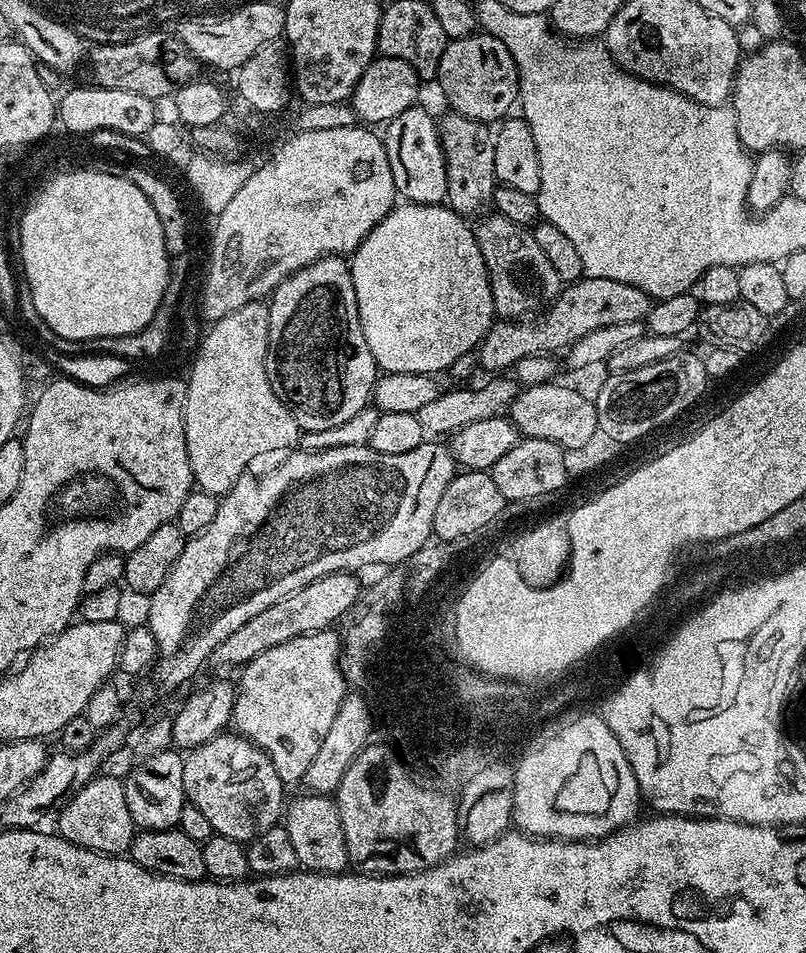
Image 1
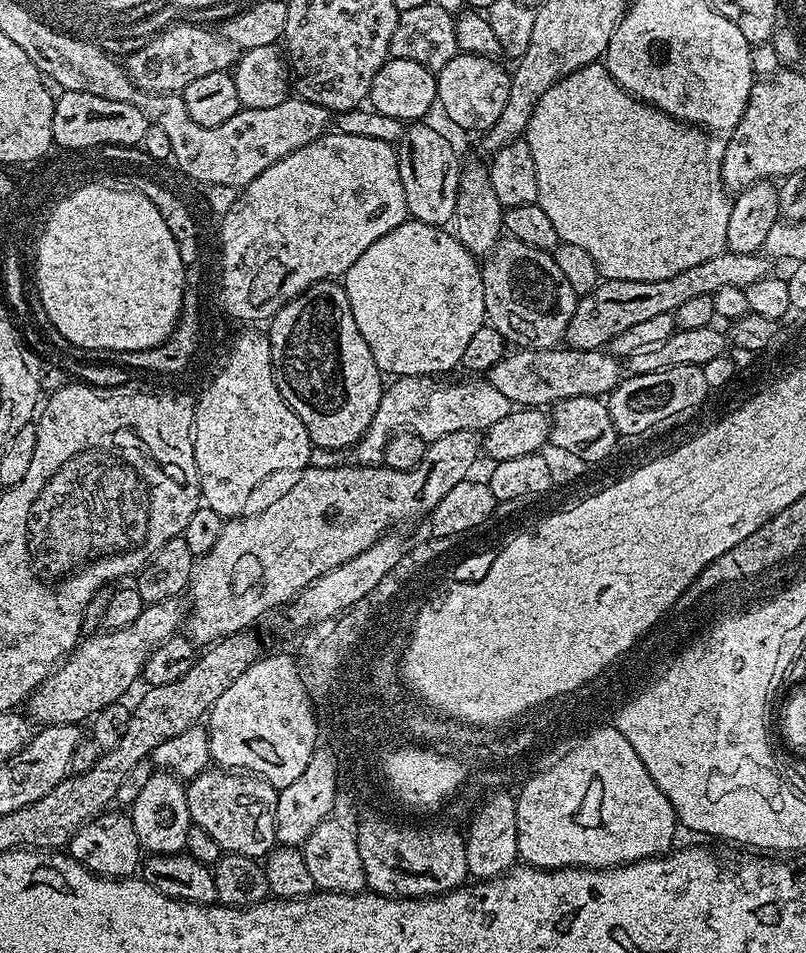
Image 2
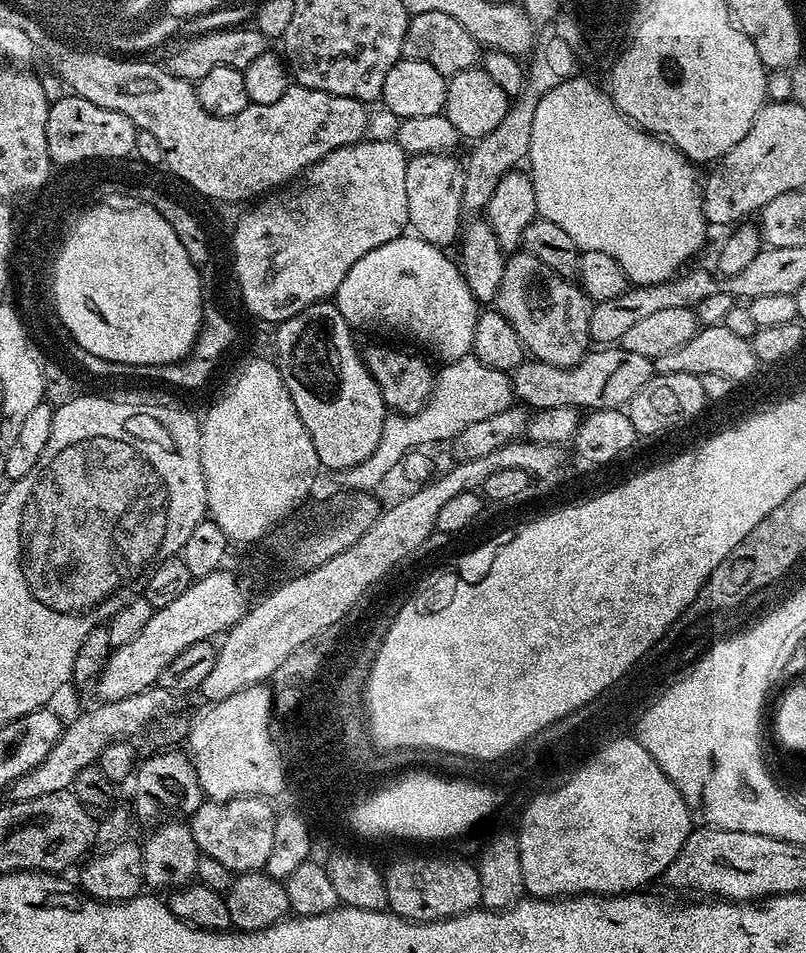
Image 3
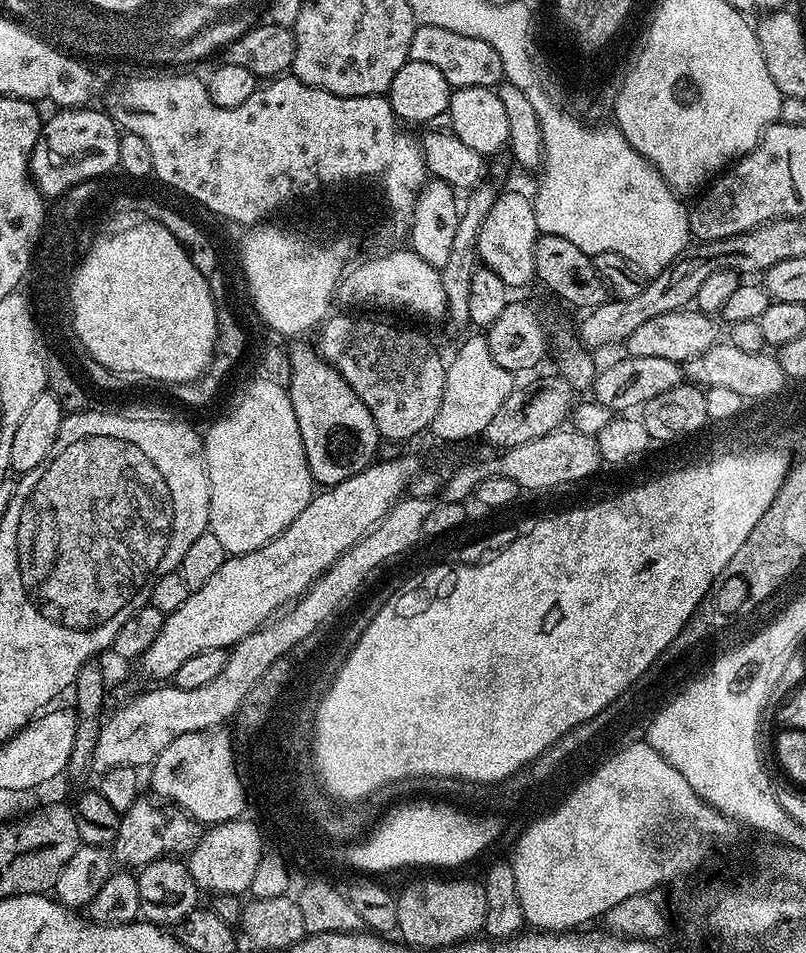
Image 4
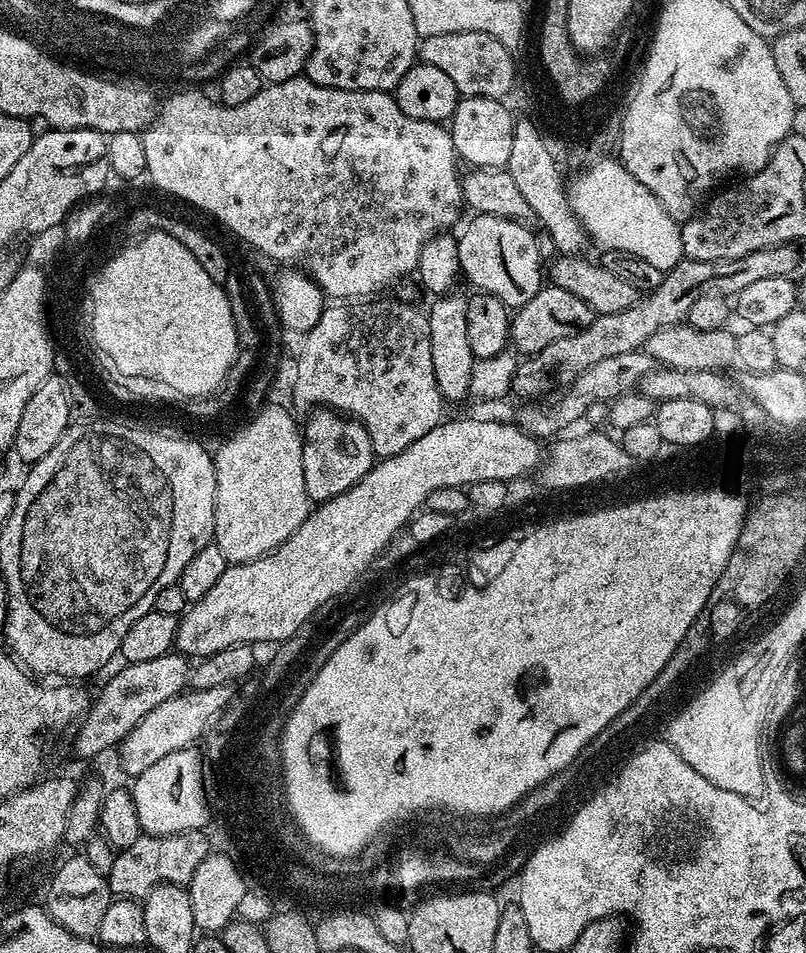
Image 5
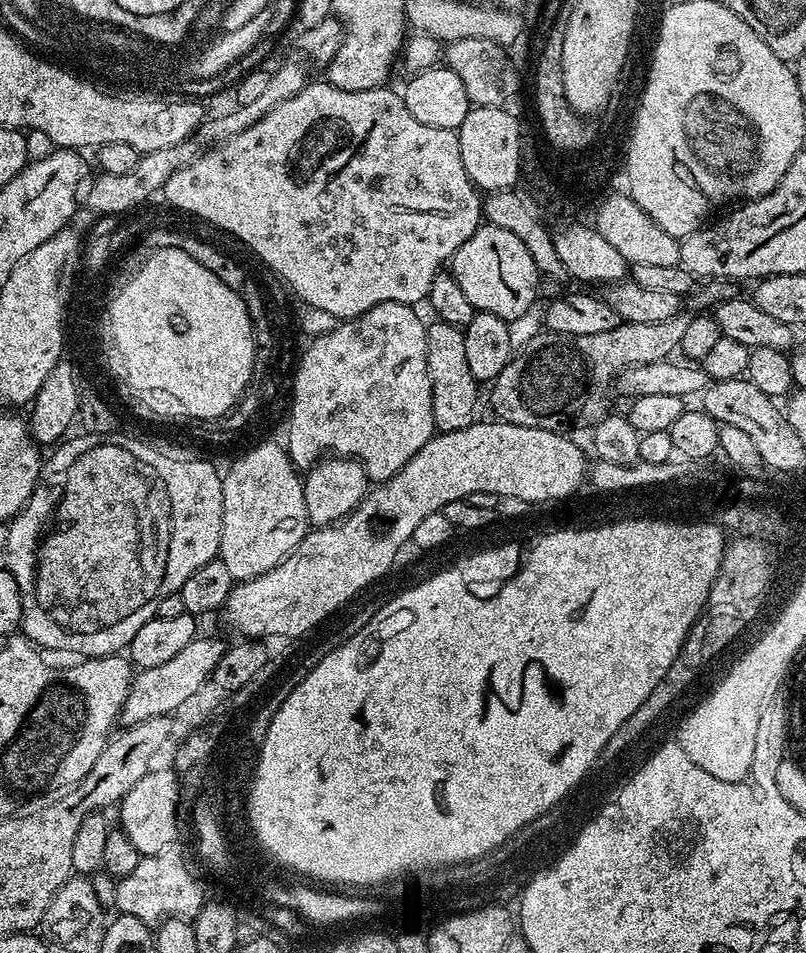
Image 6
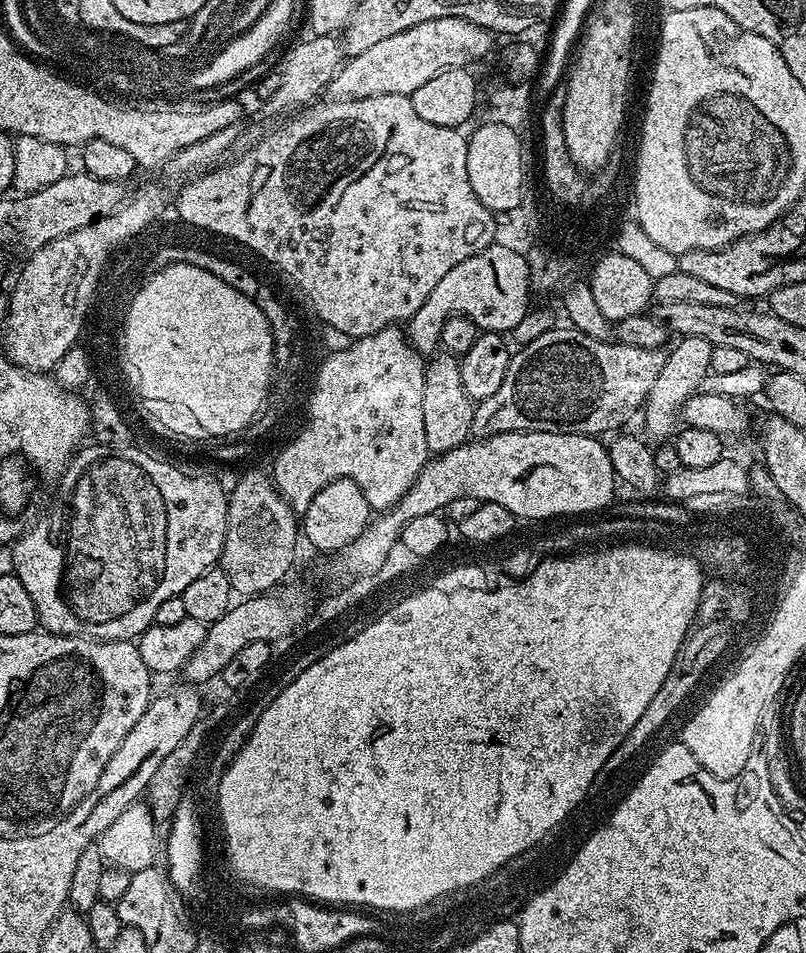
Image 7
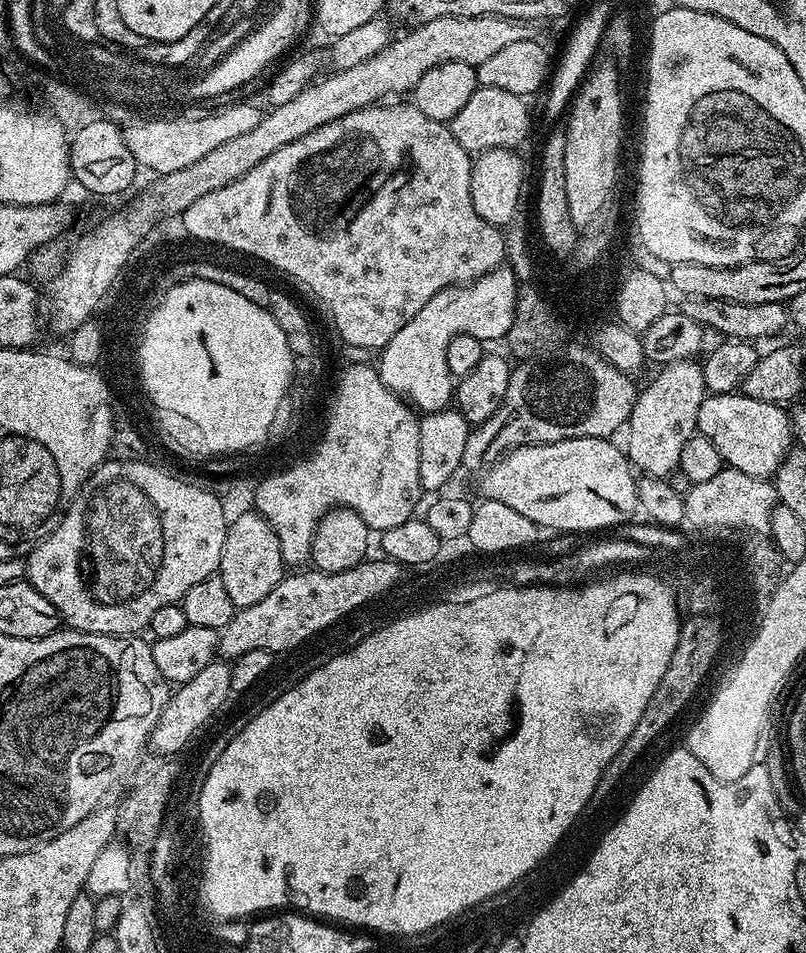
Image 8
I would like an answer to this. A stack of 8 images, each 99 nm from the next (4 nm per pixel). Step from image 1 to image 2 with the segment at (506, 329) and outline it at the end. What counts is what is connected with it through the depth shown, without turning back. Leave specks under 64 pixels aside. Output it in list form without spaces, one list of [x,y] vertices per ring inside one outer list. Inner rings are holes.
[[[725,250],[706,262],[698,262],[698,266],[690,266],[690,270],[682,270],[682,274],[674,274],[674,278],[658,278],[654,282],[634,282],[633,280],[604,280],[596,285],[590,294],[579,297],[574,310],[574,318],[570,318],[570,326],[566,330],[564,340],[567,347],[576,348],[578,351],[594,351],[596,349],[607,349],[608,343],[618,334],[630,330],[630,326],[642,321],[654,318],[657,314],[674,314],[678,306],[682,306],[689,298],[702,298],[713,296],[722,286],[738,286],[745,288],[750,282],[758,282],[758,278],[769,275],[769,257],[763,254],[751,252],[750,254],[738,254]]]

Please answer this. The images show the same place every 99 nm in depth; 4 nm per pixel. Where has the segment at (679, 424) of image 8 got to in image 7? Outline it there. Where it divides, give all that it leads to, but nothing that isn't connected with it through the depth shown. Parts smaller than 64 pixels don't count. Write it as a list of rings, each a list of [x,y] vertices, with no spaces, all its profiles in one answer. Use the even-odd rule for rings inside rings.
[[[681,336],[675,342],[676,345],[673,343],[667,349],[662,374],[658,374],[642,409],[642,417],[644,416],[644,424],[648,427],[649,434],[664,436],[660,438],[671,437],[677,431],[680,407],[700,391],[702,378],[706,378],[712,371],[713,346],[706,342],[706,338]]]

